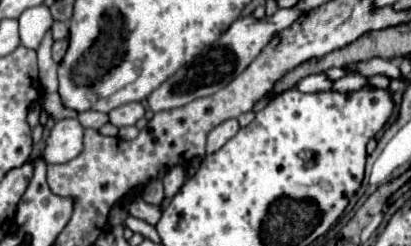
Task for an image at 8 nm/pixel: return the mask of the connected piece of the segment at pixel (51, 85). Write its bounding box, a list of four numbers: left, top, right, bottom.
[37,33,57,93]

